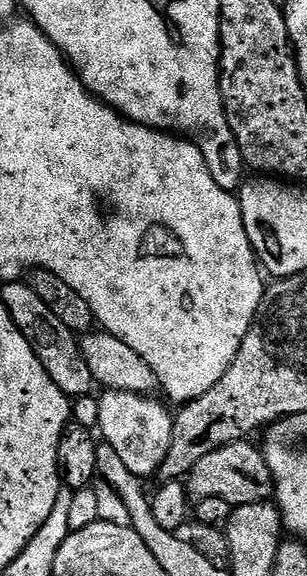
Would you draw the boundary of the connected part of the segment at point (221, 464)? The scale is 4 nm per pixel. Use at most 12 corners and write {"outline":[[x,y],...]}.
{"outline":[[247,440],[209,452],[185,479],[195,500],[232,508],[275,493],[264,451]]}

